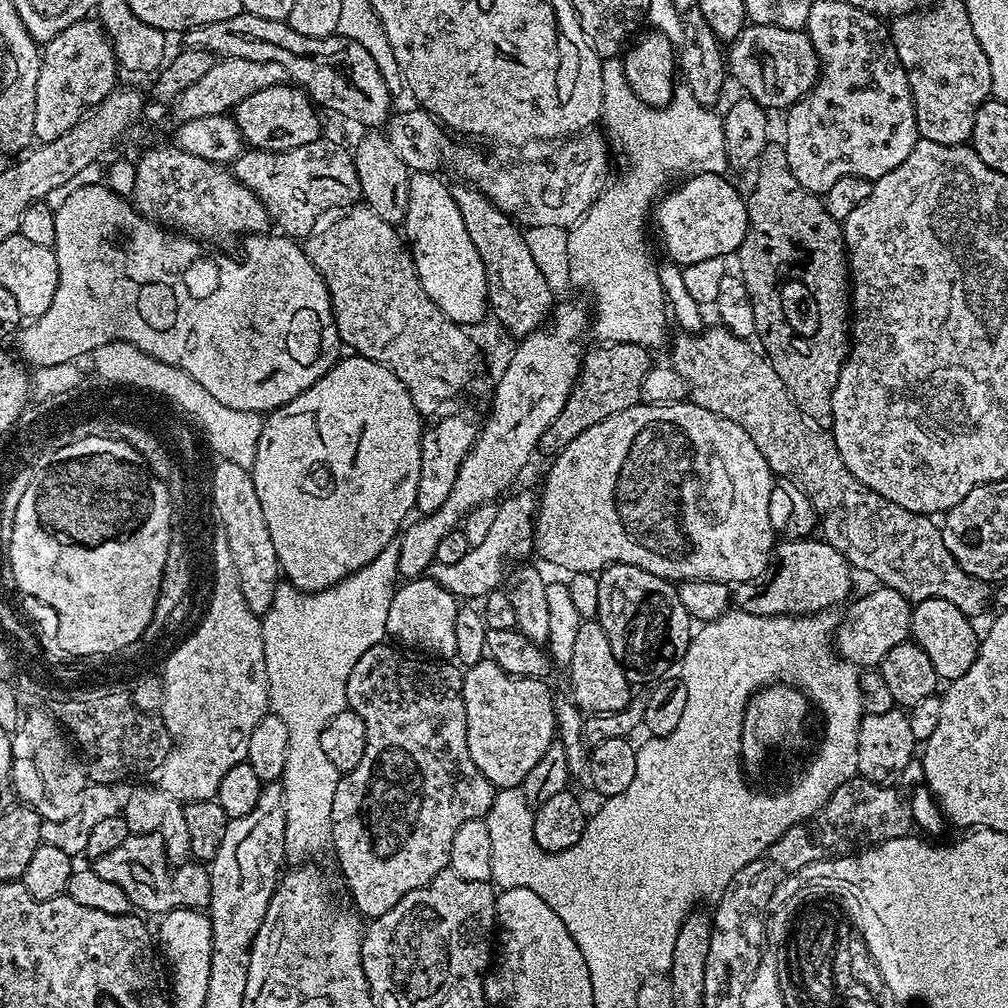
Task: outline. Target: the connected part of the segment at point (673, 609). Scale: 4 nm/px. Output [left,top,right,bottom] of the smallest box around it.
[598,564,694,685]

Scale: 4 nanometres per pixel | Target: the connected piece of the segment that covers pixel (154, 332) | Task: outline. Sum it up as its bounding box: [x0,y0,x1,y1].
[18,183,342,414]

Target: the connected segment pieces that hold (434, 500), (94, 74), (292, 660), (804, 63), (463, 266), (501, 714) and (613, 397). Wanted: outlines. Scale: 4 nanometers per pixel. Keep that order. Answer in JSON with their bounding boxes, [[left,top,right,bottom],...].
[[415,408,482,516],[34,18,117,142],[260,539,399,862],[726,23,822,110],[402,171,490,326],[464,658,557,790],[539,343,652,458]]

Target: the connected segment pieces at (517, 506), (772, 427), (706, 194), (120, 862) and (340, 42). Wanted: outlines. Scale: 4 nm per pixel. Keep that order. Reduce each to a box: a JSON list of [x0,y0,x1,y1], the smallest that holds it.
[[430,491,538,602],[671,326,990,618],[654,172,748,266],[91,835,210,914],[182,11,394,126]]

